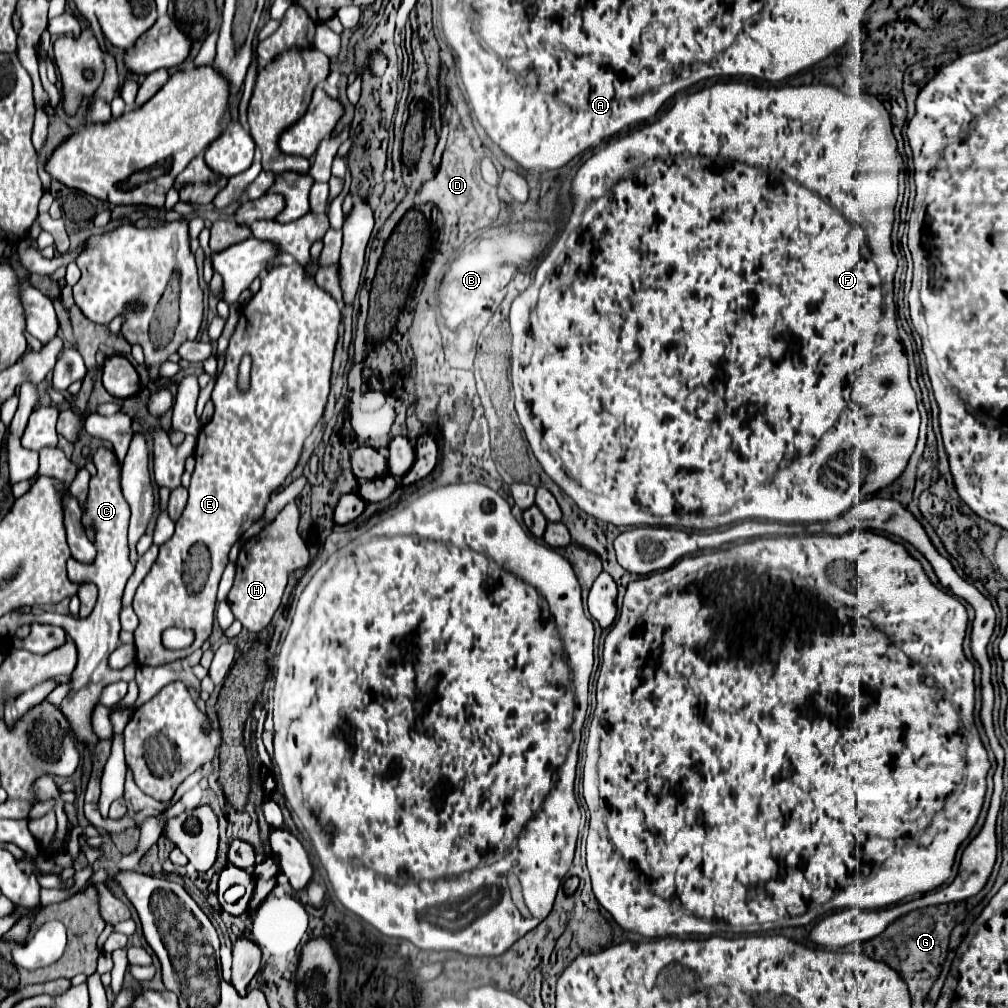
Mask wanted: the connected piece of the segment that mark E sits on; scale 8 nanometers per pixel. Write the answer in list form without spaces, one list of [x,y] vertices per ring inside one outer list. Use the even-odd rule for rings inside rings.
[[[301,264],[291,266],[273,266],[269,274],[261,280],[261,290],[251,298],[249,304],[241,310],[241,320],[231,336],[227,348],[227,362],[225,368],[215,382],[211,400],[215,404],[215,414],[207,426],[203,426],[199,434],[199,442],[195,448],[195,472],[191,476],[189,486],[189,500],[185,512],[175,524],[173,538],[161,546],[159,558],[155,560],[151,572],[139,584],[133,610],[139,618],[139,626],[134,631],[134,645],[136,648],[137,664],[143,666],[163,666],[175,660],[183,660],[195,650],[203,646],[203,642],[211,636],[213,618],[217,606],[217,590],[221,574],[227,566],[227,554],[231,546],[241,538],[241,534],[259,518],[265,510],[269,496],[277,490],[285,478],[291,474],[299,460],[305,438],[317,426],[327,396],[329,396],[329,376],[331,376],[331,362],[337,342],[337,328],[341,322],[341,312],[337,302],[323,292],[313,278],[305,278],[305,270]],[[249,354],[253,358],[251,366],[251,384],[249,390],[239,390],[237,386],[237,372],[239,360]],[[193,536],[205,536],[205,546],[211,554],[211,572],[205,588],[199,594],[189,594],[183,584],[183,562],[193,546]],[[169,626],[191,628],[195,630],[195,642],[185,650],[165,650],[161,644],[161,632]]]

